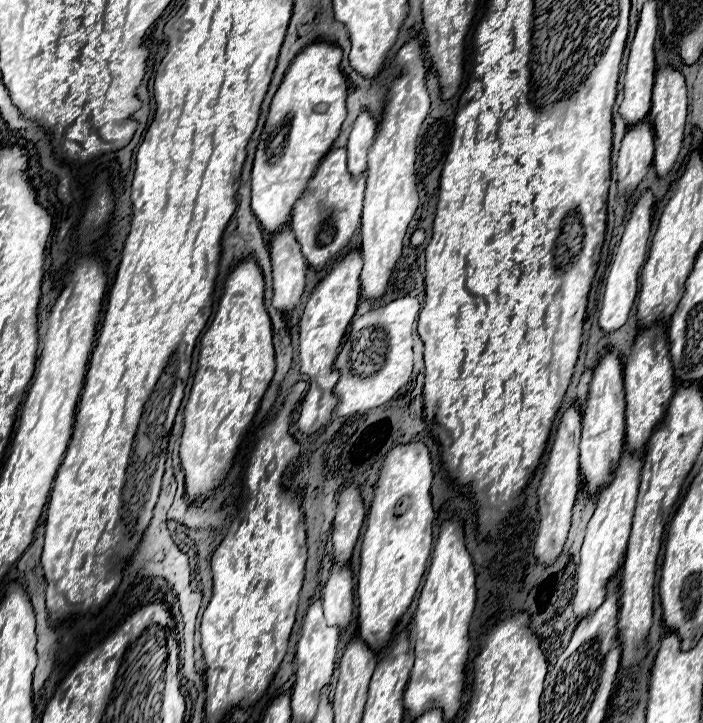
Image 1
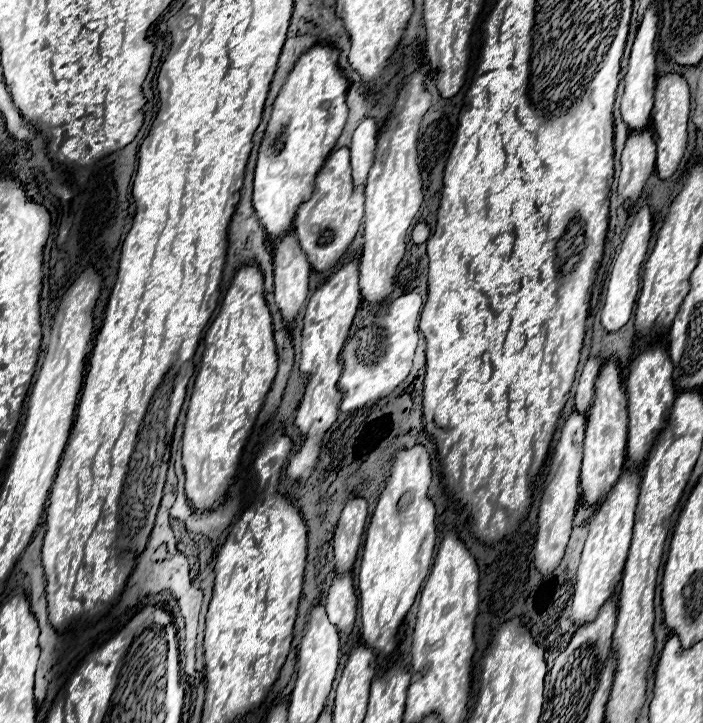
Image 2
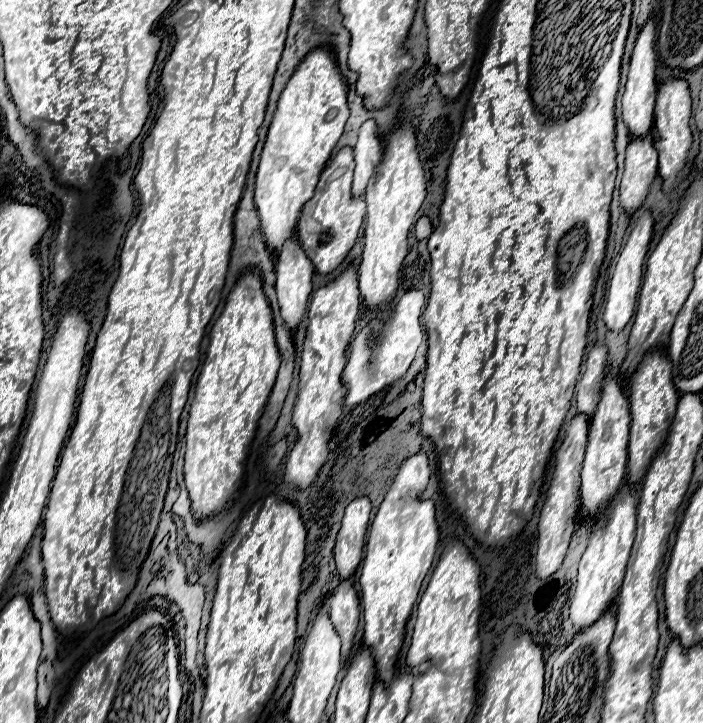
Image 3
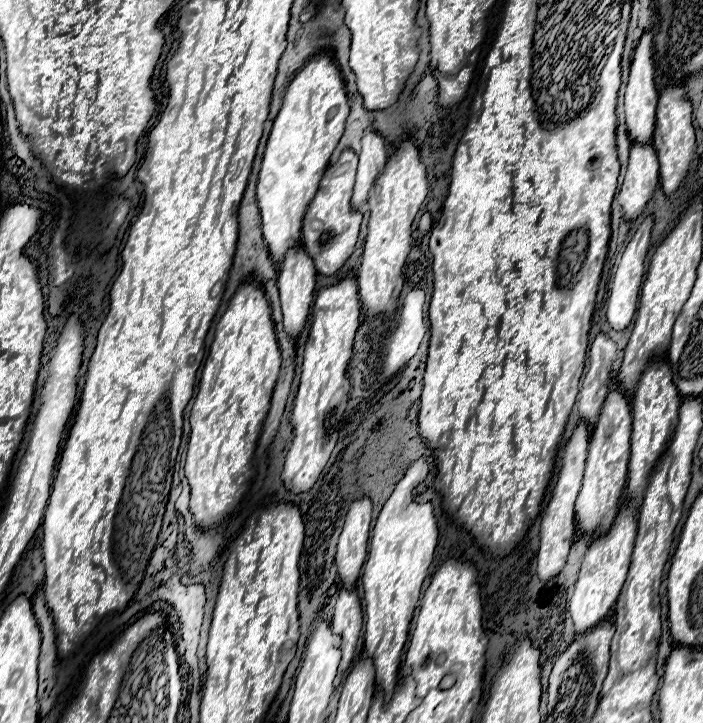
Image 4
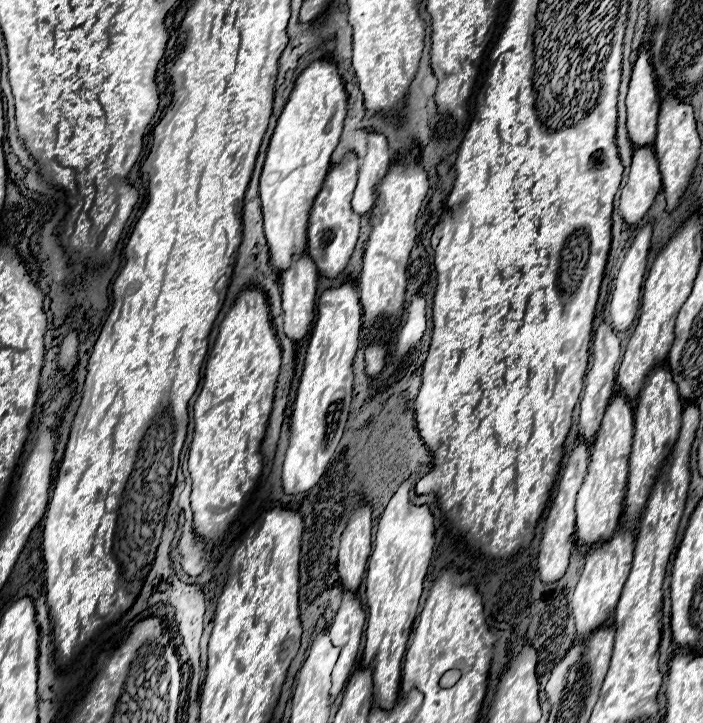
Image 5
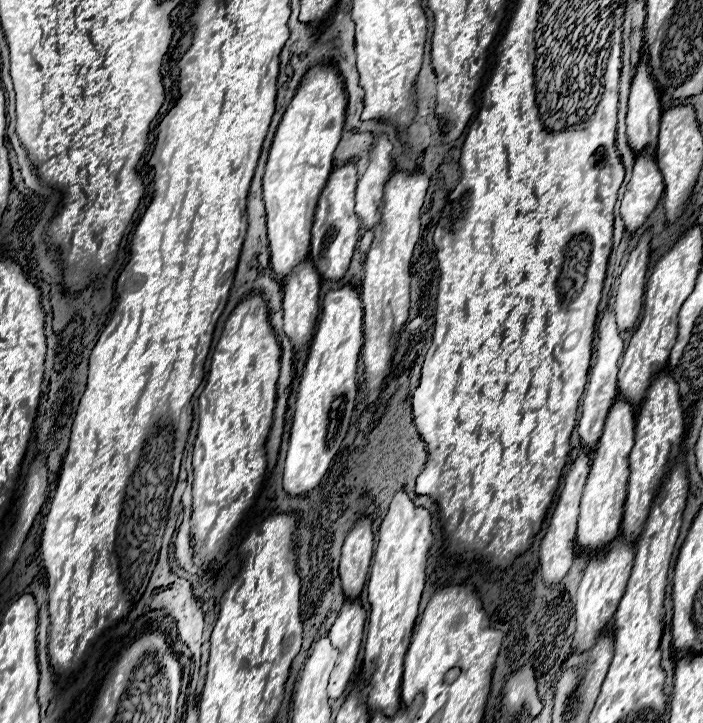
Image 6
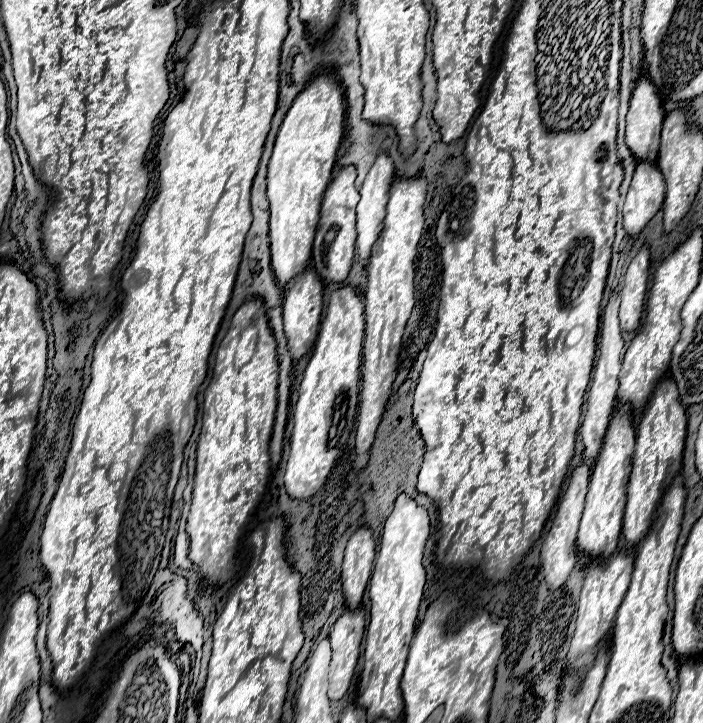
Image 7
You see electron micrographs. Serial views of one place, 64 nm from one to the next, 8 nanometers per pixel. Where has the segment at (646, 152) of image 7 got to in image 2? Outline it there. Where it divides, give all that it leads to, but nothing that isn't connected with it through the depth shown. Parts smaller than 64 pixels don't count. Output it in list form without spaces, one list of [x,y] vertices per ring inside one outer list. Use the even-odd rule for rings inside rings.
[[[650,4],[648,10],[644,12],[644,18],[640,22],[634,46],[632,46],[632,54],[630,54],[630,64],[628,64],[628,74],[624,78],[626,88],[622,94],[622,104],[620,104],[620,112],[622,112],[622,120],[630,126],[630,128],[646,128],[650,122],[650,112],[652,112],[652,104],[654,104],[654,86],[656,86],[656,64],[654,64],[654,38],[658,34],[658,16],[656,16],[656,6]]]

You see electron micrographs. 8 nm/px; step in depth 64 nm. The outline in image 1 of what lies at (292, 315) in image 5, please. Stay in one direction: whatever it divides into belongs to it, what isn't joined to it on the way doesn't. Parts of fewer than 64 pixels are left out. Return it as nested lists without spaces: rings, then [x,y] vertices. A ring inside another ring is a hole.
[[[284,226],[276,232],[270,248],[272,274],[274,274],[274,300],[272,306],[278,310],[294,310],[300,304],[308,264],[300,252],[292,230]]]

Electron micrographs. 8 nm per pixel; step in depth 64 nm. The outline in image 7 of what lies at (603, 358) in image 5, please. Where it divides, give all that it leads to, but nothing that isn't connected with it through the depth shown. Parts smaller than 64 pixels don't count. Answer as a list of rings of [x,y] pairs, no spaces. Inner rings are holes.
[[[618,292],[612,294],[608,306],[604,308],[602,314],[602,340],[600,340],[600,360],[594,366],[592,372],[592,380],[590,380],[590,390],[586,392],[586,414],[584,420],[580,424],[580,434],[582,434],[582,442],[586,446],[584,450],[584,460],[588,464],[592,464],[596,460],[596,452],[600,452],[600,444],[604,440],[604,432],[608,428],[608,420],[612,416],[614,404],[616,404],[616,388],[618,388],[618,372],[620,372],[620,364],[622,364],[622,356],[624,356],[624,340],[620,336],[620,326],[618,326]]]

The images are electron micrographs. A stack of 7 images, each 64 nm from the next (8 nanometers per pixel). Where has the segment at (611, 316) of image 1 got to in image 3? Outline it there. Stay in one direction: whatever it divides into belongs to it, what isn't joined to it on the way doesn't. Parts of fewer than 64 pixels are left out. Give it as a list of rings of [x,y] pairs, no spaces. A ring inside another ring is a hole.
[[[646,210],[638,218],[638,222],[636,222],[626,246],[622,248],[622,252],[618,256],[616,270],[614,270],[614,274],[610,278],[610,286],[608,286],[608,294],[606,294],[606,306],[604,306],[604,316],[602,316],[606,326],[608,326],[608,330],[612,330],[612,332],[620,332],[630,322],[630,318],[634,316],[636,294],[640,290],[640,280],[642,280],[642,264],[644,264],[644,258],[646,258],[646,252],[648,252],[650,236],[652,236],[652,224],[654,224],[654,220],[652,220],[650,212]]]

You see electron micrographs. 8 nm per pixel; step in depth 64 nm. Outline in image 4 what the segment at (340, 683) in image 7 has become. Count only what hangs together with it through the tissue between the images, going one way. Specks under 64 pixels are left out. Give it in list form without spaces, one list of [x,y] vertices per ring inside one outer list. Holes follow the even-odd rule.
[[[340,590],[340,596],[334,606],[332,628],[334,628],[334,634],[342,638],[342,662],[338,668],[338,678],[334,682],[338,686],[342,674],[348,670],[354,658],[358,634],[362,628],[362,606],[360,606],[360,598],[356,590]]]

